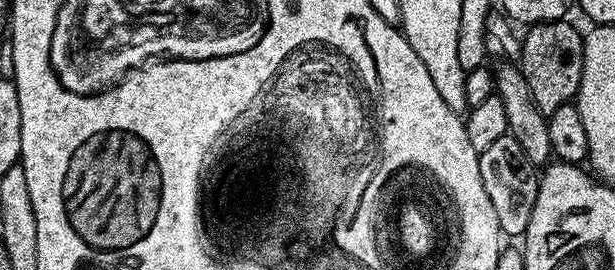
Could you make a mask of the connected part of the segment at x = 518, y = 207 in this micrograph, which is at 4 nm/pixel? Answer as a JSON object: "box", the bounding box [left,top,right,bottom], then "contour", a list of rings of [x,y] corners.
{"box":[478,135,539,238],"contour":[[[509,135],[496,139],[492,147],[478,154],[478,162],[480,179],[484,179],[484,191],[488,191],[488,199],[496,211],[503,234],[507,238],[521,238],[532,219],[532,207],[536,207],[539,170],[530,162],[528,155],[524,155],[520,143],[516,143],[516,139]]]}

